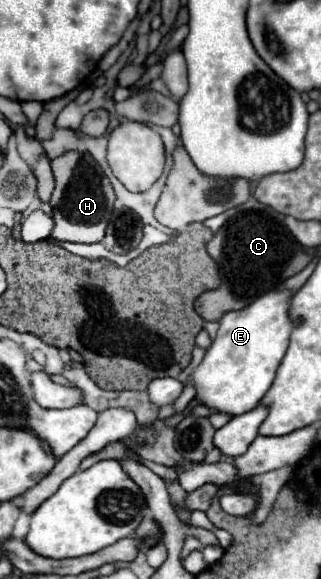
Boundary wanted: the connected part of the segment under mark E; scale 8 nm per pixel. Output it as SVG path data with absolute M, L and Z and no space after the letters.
M269 291L245 309L223 315L217 337L187 379L195 389L199 405L227 415L241 415L257 407L275 379L275 371L289 345L291 329L297 325L297 321L289 319L289 299L289 291Z

